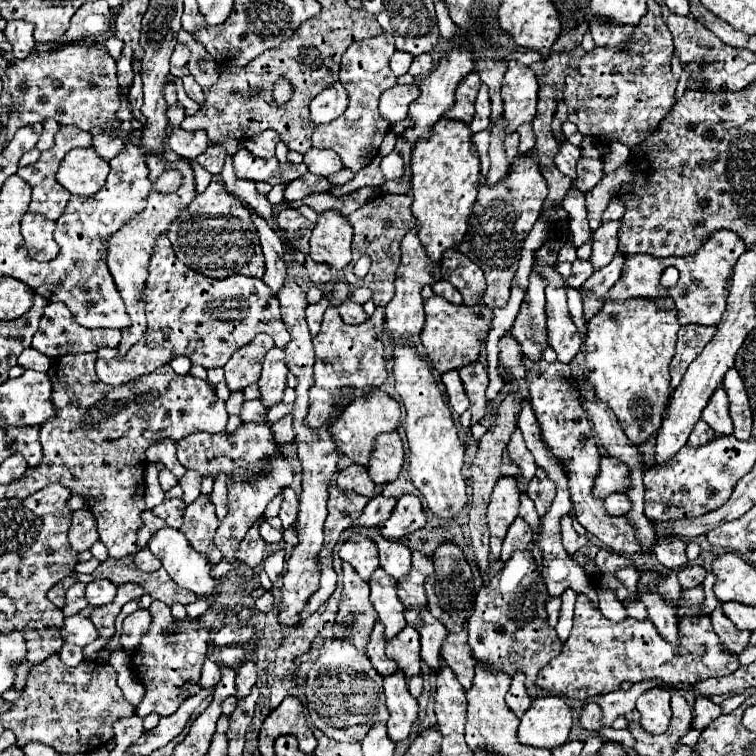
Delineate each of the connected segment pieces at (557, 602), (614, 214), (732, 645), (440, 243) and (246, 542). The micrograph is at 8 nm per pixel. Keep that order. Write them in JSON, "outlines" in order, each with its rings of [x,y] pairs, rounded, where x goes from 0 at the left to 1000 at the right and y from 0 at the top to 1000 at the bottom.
{"outlines":[[[[731,790],[726,798],[724,798],[724,821],[729,824],[729,829],[737,827],[737,819],[739,819],[739,806],[742,806],[742,790]]],[[[808,263],[808,269],[806,269],[806,274],[800,276],[800,282],[798,282],[798,290],[800,292],[806,292],[806,290],[821,290],[824,287],[824,282],[827,282],[827,271],[824,271],[824,266],[821,263]]],[[[948,803],[948,806],[940,811],[940,824],[943,824],[943,832],[946,832],[951,848],[956,851],[956,856],[959,856],[962,861],[967,861],[970,866],[978,866],[978,864],[991,853],[993,835],[978,835],[978,832],[959,816],[959,811],[954,808],[954,803]]],[[[581,157],[573,179],[565,187],[549,189],[544,205],[544,279],[552,290],[552,311],[565,337],[583,345],[591,329],[604,329],[604,321],[618,306],[618,290],[634,247],[634,205],[623,189],[623,171],[607,160]]],[[[335,694],[335,697],[327,702],[324,713],[319,716],[319,724],[316,724],[316,729],[313,729],[313,739],[321,742],[321,745],[327,745],[329,750],[340,750],[340,747],[345,747],[345,742],[348,742],[348,737],[351,737],[351,734],[348,734],[348,731],[351,731],[351,724],[353,724],[353,718],[348,716],[343,706],[343,697]]]]}

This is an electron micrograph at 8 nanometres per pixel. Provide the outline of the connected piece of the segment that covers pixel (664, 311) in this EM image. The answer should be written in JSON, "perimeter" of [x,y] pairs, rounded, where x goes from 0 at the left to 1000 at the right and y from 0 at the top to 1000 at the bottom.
{"perimeter":[[[888,396],[800,401],[776,427],[771,496],[787,517],[787,528],[808,538],[835,589],[851,589],[872,567],[874,546],[890,520],[885,480],[893,470],[896,438],[896,411]]]}

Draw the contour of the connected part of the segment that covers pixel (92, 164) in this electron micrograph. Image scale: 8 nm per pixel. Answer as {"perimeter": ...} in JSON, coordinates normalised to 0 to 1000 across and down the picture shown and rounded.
{"perimeter":[[[123,194],[97,197],[78,218],[75,239],[97,258],[126,258],[144,231],[144,216]]]}

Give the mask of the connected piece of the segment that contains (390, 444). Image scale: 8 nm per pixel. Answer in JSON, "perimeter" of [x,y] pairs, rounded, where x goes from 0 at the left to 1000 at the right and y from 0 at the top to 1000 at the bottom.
{"perimeter":[[[525,570],[504,573],[499,578],[491,610],[485,615],[491,634],[501,642],[512,642],[528,631],[533,612],[536,612],[536,594],[528,573]]]}

